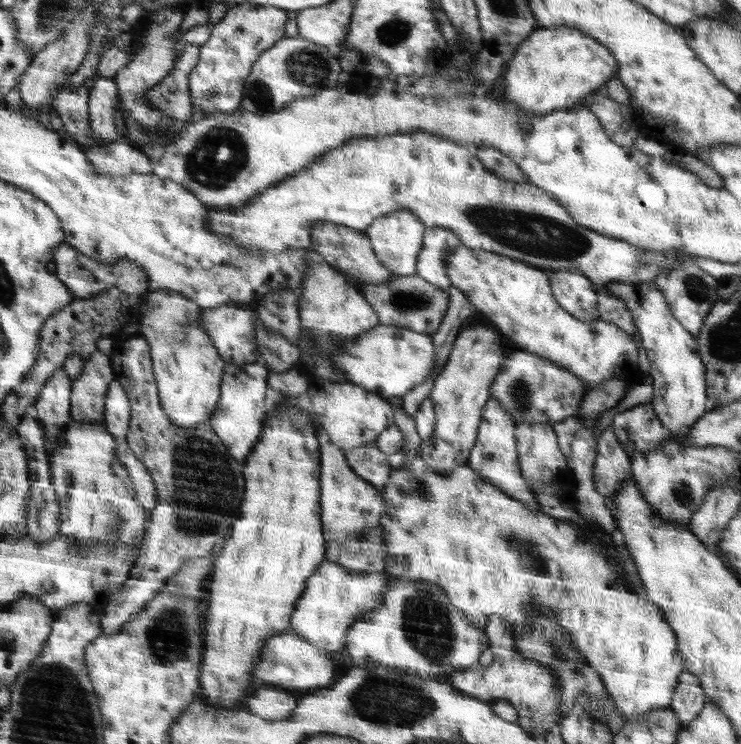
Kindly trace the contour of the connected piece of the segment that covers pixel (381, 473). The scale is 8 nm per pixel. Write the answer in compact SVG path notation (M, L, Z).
M376 443L348 450L348 464L354 472L382 491L391 477L388 454L380 451Z

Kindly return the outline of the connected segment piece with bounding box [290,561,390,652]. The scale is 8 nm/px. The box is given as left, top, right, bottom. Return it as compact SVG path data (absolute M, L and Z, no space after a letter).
M336 562L324 563L307 580L299 602L291 614L290 632L328 652L340 650L346 634L360 613L368 613L380 605L382 595L388 591L388 576L383 572L354 571Z

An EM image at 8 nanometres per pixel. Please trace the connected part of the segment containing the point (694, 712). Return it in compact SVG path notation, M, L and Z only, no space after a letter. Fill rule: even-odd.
M684 670L670 706L679 717L680 726L683 728L698 718L706 704L707 695L704 688L700 686L700 679L694 673Z

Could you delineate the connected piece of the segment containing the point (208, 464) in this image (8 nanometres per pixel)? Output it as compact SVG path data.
M138 334L121 342L114 356L116 356L115 372L118 381L126 388L134 412L129 445L151 470L155 478L159 502L150 514L142 552L139 554L139 560L134 566L131 578L128 579L124 588L111 596L102 611L104 633L107 635L119 633L126 625L132 623L138 614L146 610L148 604L162 590L167 579L174 575L182 564L186 564L192 558L208 556L215 549L219 549L220 544L230 538L232 527L240 518L242 511L240 504L243 504L242 498L244 498L242 466L238 466L236 459L232 458L231 453L228 452L227 445L219 439L215 429L212 428L211 420L204 421L196 427L184 428L172 423L171 418L165 414L155 376L152 348L145 336Z

